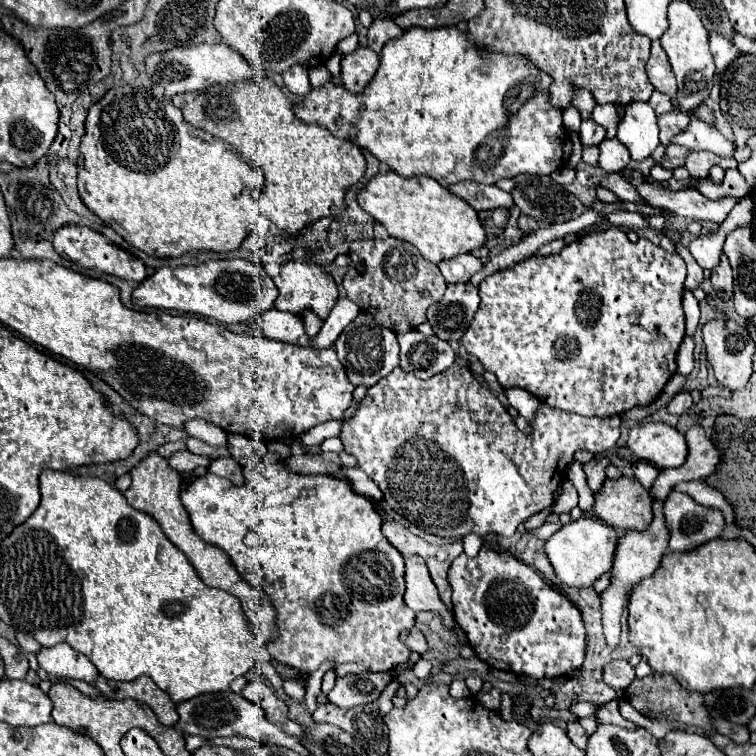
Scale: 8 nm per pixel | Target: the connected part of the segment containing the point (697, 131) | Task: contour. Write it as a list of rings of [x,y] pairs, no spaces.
[[[692,120],[690,122],[688,132],[680,132],[680,134],[672,138],[672,144],[680,144],[688,150],[708,150],[716,156],[722,158],[730,158],[734,156],[734,144],[728,142],[718,130],[708,128],[708,124],[700,124],[700,120]]]

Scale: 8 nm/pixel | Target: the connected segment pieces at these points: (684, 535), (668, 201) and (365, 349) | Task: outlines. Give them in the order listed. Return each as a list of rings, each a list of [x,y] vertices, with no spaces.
[[[672,492],[666,498],[664,520],[670,530],[668,548],[672,552],[690,552],[718,538],[724,530],[724,516],[720,510],[706,508],[682,492]]]
[[[640,182],[636,186],[640,198],[656,208],[664,208],[672,214],[678,216],[688,216],[698,222],[712,222],[712,224],[722,224],[728,216],[728,212],[734,208],[736,200],[734,198],[722,198],[722,200],[708,200],[704,198],[698,190],[684,188],[684,190],[668,190],[668,188],[658,188],[650,182]]]
[[[358,314],[356,320],[352,320],[352,324],[348,324],[348,328],[344,328],[344,332],[338,336],[338,340],[334,342],[338,360],[342,362],[342,366],[346,368],[346,376],[354,386],[374,386],[380,378],[388,376],[398,364],[398,340],[396,334],[384,326],[378,326],[372,316],[362,316]]]

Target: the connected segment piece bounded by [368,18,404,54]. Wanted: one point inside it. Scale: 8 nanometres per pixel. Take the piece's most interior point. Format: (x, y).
(381, 31)

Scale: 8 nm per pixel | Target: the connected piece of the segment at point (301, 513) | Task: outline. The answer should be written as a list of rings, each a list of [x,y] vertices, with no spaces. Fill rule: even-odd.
[[[228,434],[228,452],[230,456],[242,466],[242,474],[244,474],[244,484],[242,486],[234,486],[232,482],[228,482],[226,478],[220,478],[220,476],[200,476],[196,478],[192,484],[188,484],[186,490],[180,492],[180,500],[186,508],[186,512],[190,514],[190,520],[192,520],[192,526],[196,530],[196,534],[204,540],[204,542],[210,542],[210,544],[216,544],[220,546],[228,556],[230,560],[234,562],[238,574],[256,590],[262,590],[270,596],[274,608],[276,608],[276,614],[278,614],[278,628],[280,628],[280,636],[276,642],[268,644],[268,652],[270,656],[280,662],[280,664],[286,664],[302,674],[312,674],[314,670],[318,670],[318,666],[324,662],[324,660],[334,660],[336,664],[342,664],[342,662],[356,662],[356,664],[362,664],[366,670],[370,672],[388,672],[392,670],[394,666],[398,664],[406,664],[408,662],[408,656],[410,656],[410,650],[400,642],[398,634],[404,630],[404,628],[414,628],[414,612],[404,604],[402,596],[404,596],[404,558],[402,554],[388,542],[388,538],[382,534],[382,518],[380,514],[376,512],[372,500],[368,500],[366,496],[362,494],[356,494],[350,484],[342,478],[336,478],[336,476],[308,476],[308,474],[296,474],[292,470],[288,470],[286,466],[286,458],[280,458],[280,454],[276,452],[270,452],[267,447],[267,442],[264,440],[256,440],[256,438],[248,438],[248,436],[242,436],[242,434]]]

